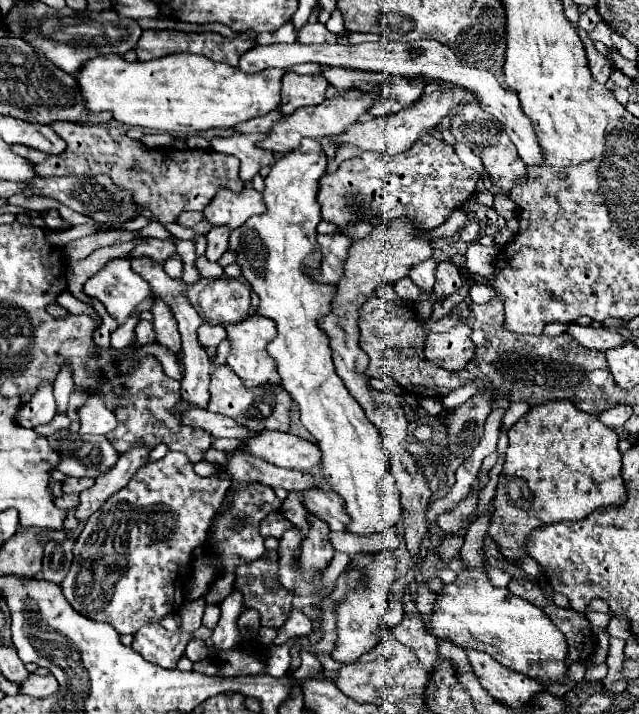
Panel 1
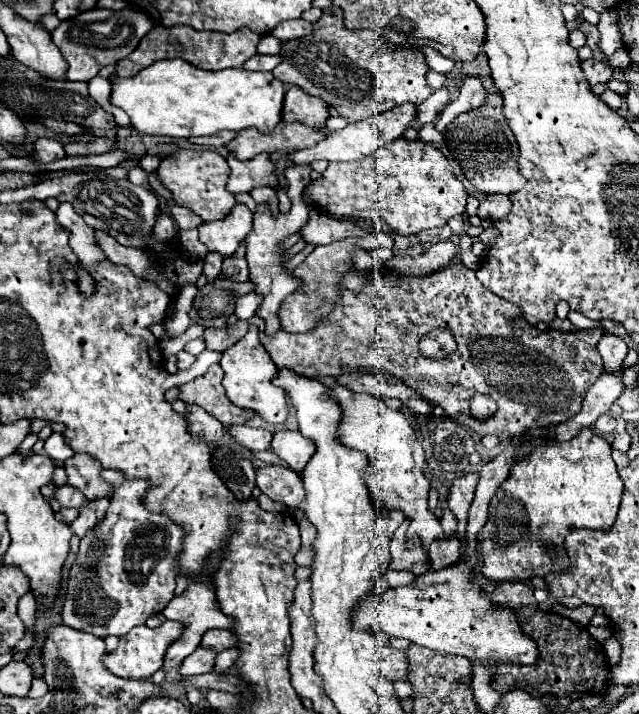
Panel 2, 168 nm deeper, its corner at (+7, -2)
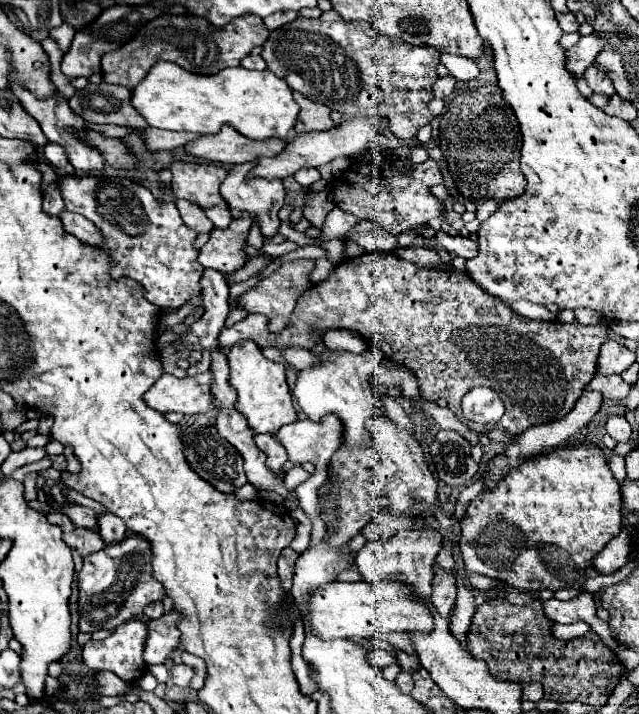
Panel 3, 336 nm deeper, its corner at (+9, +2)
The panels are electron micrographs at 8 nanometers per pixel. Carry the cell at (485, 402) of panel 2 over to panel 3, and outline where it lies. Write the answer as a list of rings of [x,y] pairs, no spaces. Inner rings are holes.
[[[473,387],[461,403],[463,409],[463,417],[473,421],[475,425],[487,427],[497,423],[503,417],[503,401],[499,399],[499,395],[489,389],[489,387]]]

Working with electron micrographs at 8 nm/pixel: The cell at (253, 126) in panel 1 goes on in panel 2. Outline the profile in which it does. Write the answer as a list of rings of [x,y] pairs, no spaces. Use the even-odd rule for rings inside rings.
[[[219,131],[219,133],[209,135],[209,137],[189,137],[187,141],[189,141],[189,143],[193,143],[193,145],[205,145],[205,147],[213,145],[213,147],[219,147],[219,145],[229,143],[229,141],[231,141],[231,137],[235,137],[235,135],[237,135],[235,131]]]

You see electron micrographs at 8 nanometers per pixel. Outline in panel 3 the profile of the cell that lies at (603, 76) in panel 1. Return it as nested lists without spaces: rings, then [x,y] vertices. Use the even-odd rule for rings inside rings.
[[[589,65],[583,73],[583,79],[587,81],[587,85],[595,91],[595,93],[605,93],[607,97],[611,97],[615,93],[613,89],[613,83],[611,83],[611,77],[607,71],[603,71],[599,65]]]

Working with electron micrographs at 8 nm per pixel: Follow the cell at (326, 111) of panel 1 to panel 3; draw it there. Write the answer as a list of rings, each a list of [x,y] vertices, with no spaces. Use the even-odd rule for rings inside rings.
[[[223,125],[219,133],[203,135],[197,141],[185,145],[185,149],[191,155],[203,157],[207,161],[229,163],[229,165],[255,161],[263,155],[273,157],[273,155],[281,153],[285,147],[287,147],[287,139],[271,137],[271,139],[263,139],[263,141],[253,141],[253,139],[237,133],[237,129],[231,125]]]

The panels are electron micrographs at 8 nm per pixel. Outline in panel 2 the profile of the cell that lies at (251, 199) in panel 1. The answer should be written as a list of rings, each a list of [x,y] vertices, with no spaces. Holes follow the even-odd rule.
[[[237,203],[223,221],[209,221],[199,227],[199,241],[215,253],[221,253],[221,257],[231,257],[239,243],[247,237],[251,231],[253,213],[247,205]]]

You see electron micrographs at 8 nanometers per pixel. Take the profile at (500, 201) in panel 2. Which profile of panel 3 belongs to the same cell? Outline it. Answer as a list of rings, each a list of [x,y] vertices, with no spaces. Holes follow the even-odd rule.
[[[481,199],[481,201],[477,201],[475,203],[477,205],[477,211],[475,211],[475,215],[477,215],[477,219],[479,221],[485,221],[489,215],[493,215],[495,211],[497,211],[497,201],[493,201],[493,199]]]

